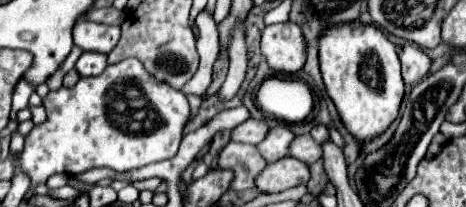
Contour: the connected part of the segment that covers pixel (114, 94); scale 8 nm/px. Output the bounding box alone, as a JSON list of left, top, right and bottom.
[20,58,190,188]

